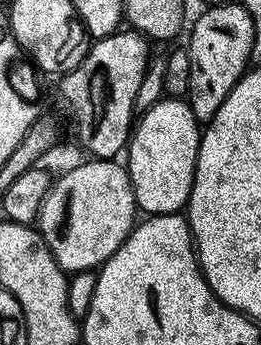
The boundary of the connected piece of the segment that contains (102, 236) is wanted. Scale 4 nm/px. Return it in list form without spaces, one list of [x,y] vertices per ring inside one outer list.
[[[111,158],[85,160],[77,169],[57,176],[44,195],[38,230],[67,273],[99,268],[123,245],[136,224],[138,208],[129,170],[118,163]]]

